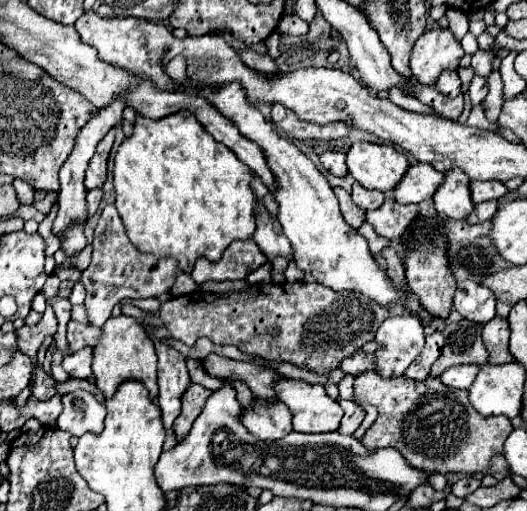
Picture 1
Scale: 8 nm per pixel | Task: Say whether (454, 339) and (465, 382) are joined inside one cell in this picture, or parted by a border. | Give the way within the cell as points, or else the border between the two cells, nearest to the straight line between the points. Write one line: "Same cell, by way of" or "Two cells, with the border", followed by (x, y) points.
Two cells, with the border (440, 378), (443, 375), (443, 372), (446, 372), (449, 368), (458, 367), (458, 365), (478, 364), (480, 367)

